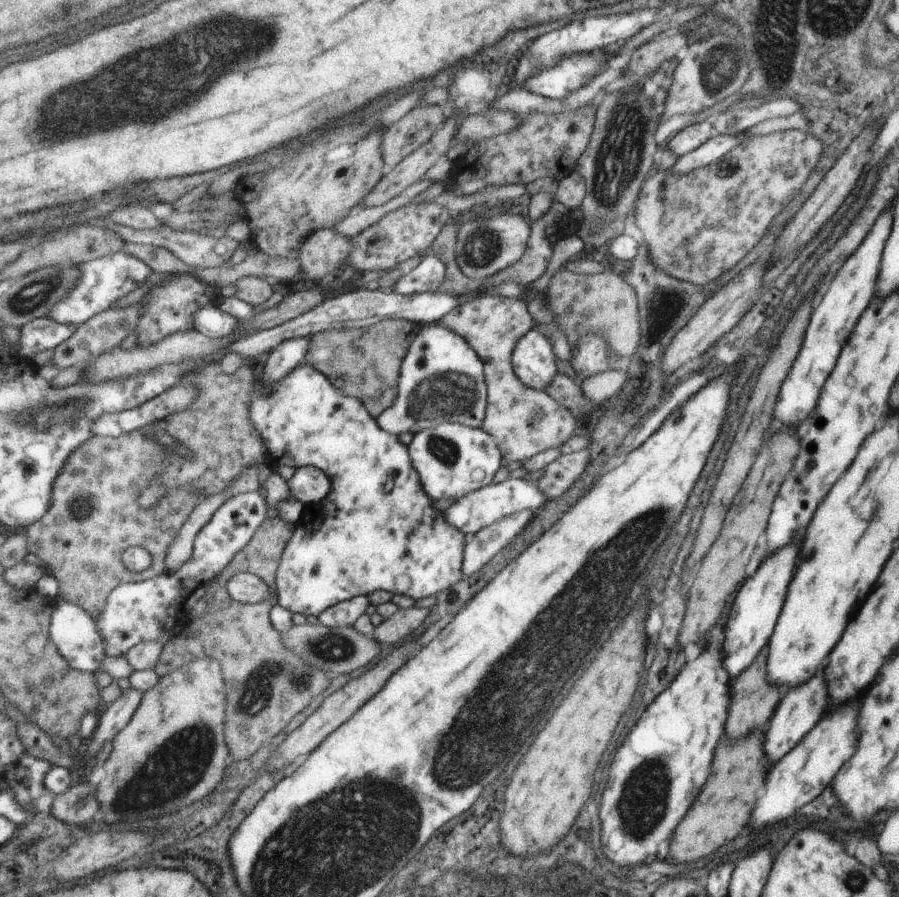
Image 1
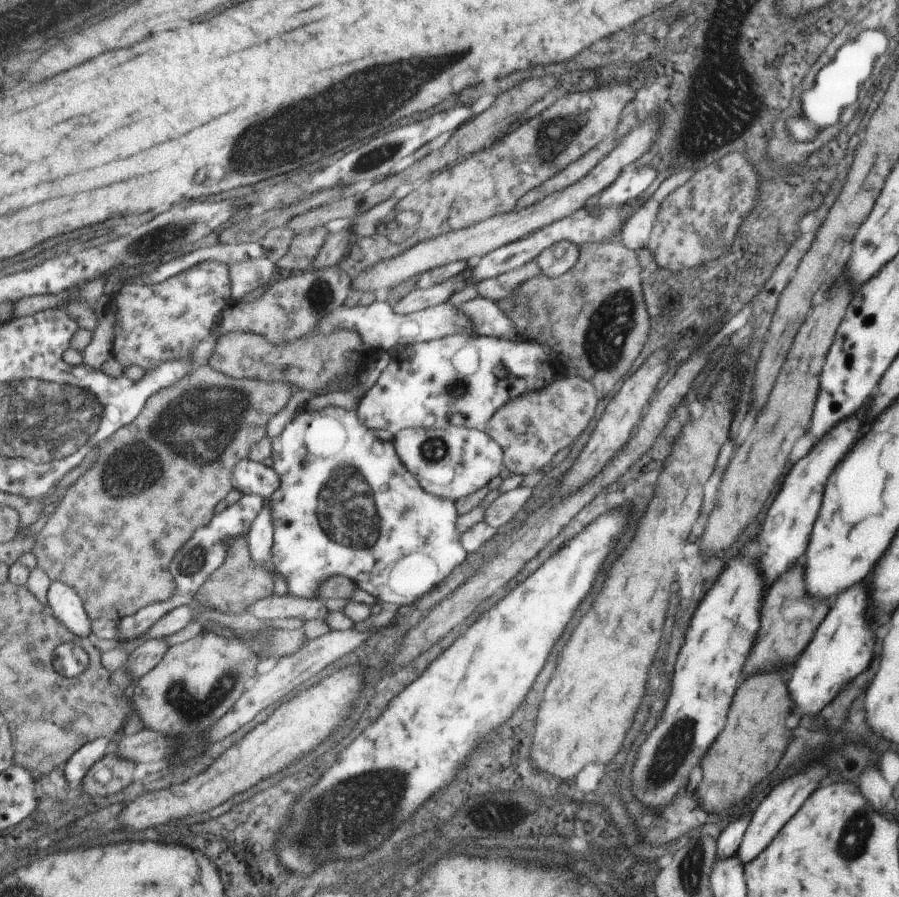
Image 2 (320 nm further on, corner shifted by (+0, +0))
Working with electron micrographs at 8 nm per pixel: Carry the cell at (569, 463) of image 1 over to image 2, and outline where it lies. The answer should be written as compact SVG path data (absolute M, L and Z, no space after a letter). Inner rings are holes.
M515 487L498 495L482 514L482 521L490 527L499 528L509 522L520 508L527 508L532 488Z

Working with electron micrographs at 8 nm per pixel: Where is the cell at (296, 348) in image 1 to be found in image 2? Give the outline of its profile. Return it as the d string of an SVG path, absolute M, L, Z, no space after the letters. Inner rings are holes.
M270 498L266 500L265 508L252 524L247 534L253 560L267 569L270 573L277 573L273 560L274 526Z

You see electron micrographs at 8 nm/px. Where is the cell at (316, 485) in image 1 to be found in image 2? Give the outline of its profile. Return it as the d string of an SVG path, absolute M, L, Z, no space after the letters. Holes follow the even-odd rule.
M247 458L236 464L232 482L233 488L242 493L242 496L255 495L267 500L279 488L281 479L273 467L268 468L261 461Z

